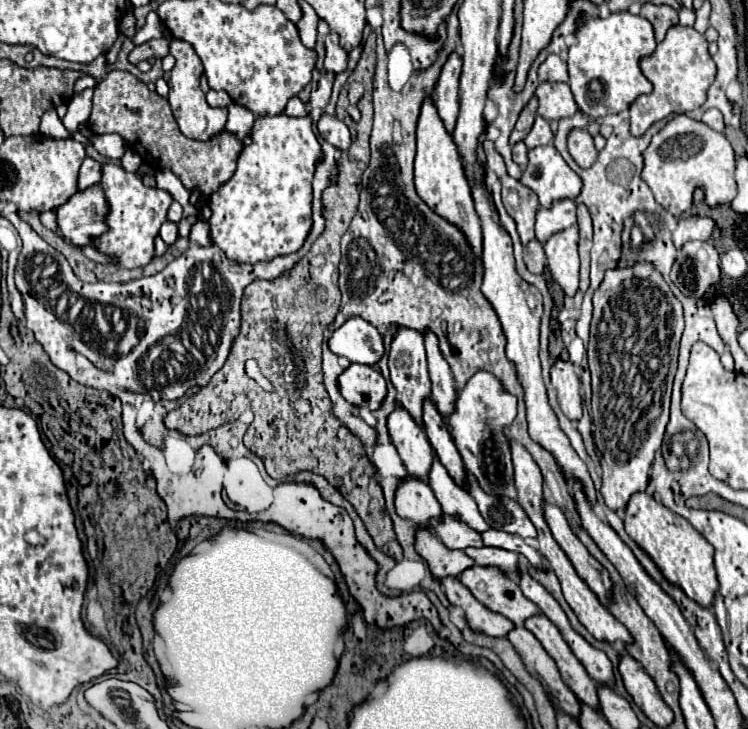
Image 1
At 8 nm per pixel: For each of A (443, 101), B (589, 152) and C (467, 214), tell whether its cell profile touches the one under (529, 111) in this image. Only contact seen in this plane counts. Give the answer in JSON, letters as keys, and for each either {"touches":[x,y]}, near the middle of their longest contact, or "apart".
{"A":"apart","B":"apart","C":"apart"}

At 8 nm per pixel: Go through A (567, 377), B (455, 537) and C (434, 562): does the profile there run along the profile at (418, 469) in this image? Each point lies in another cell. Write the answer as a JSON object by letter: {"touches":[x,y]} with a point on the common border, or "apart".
{"A":"apart","B":"apart","C":"apart"}

